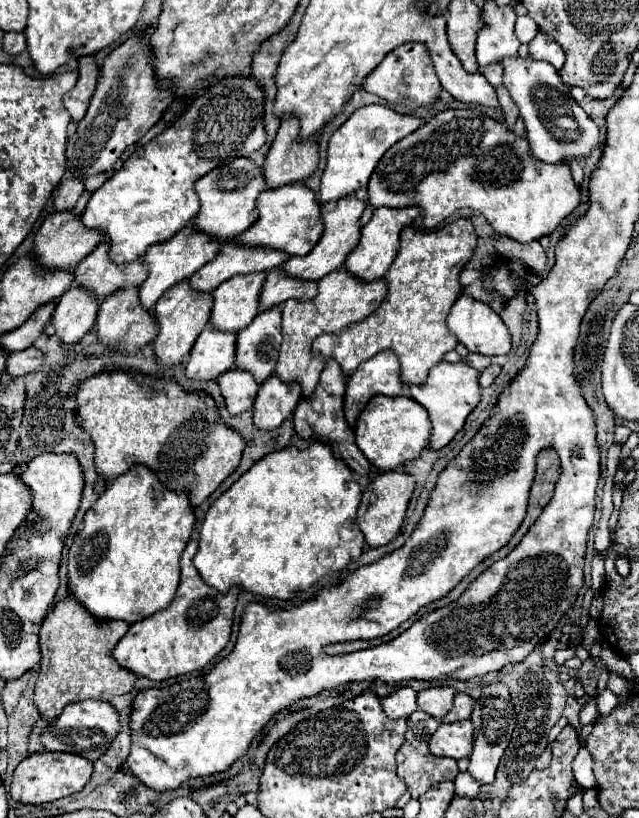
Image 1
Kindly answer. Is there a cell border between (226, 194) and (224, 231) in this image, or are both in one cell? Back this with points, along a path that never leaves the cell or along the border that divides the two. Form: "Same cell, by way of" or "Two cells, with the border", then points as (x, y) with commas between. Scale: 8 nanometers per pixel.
Same cell, by way of (228, 213)

